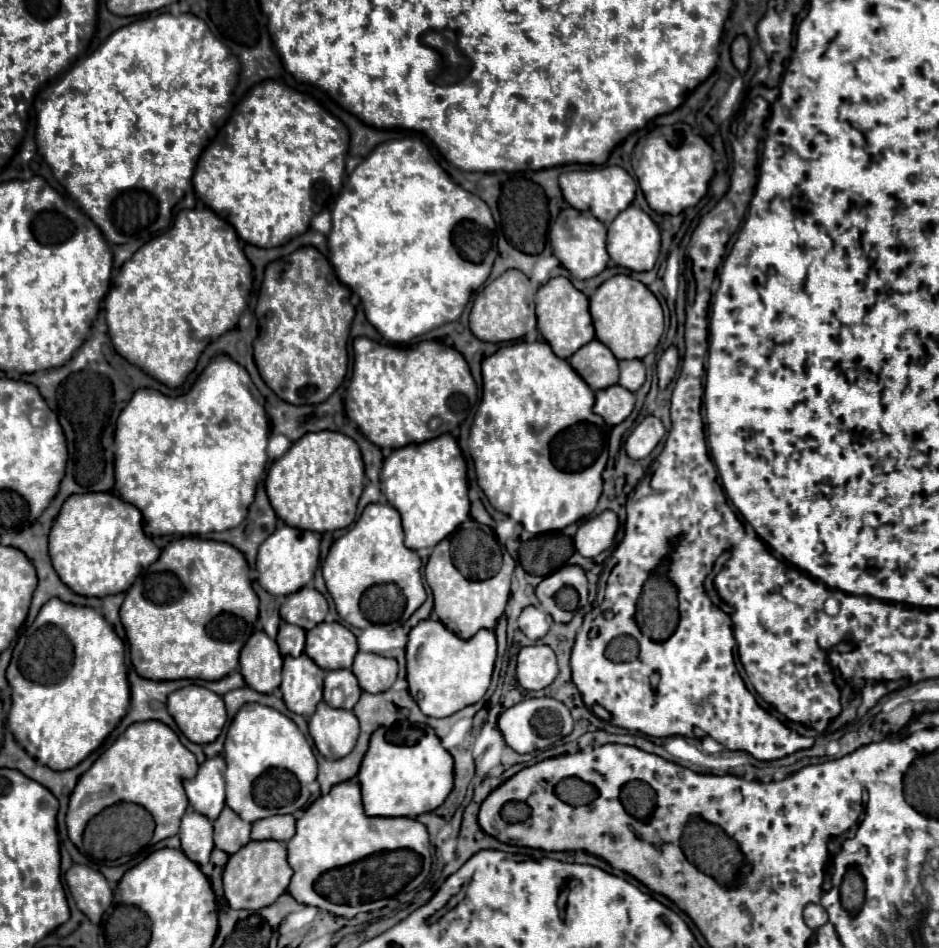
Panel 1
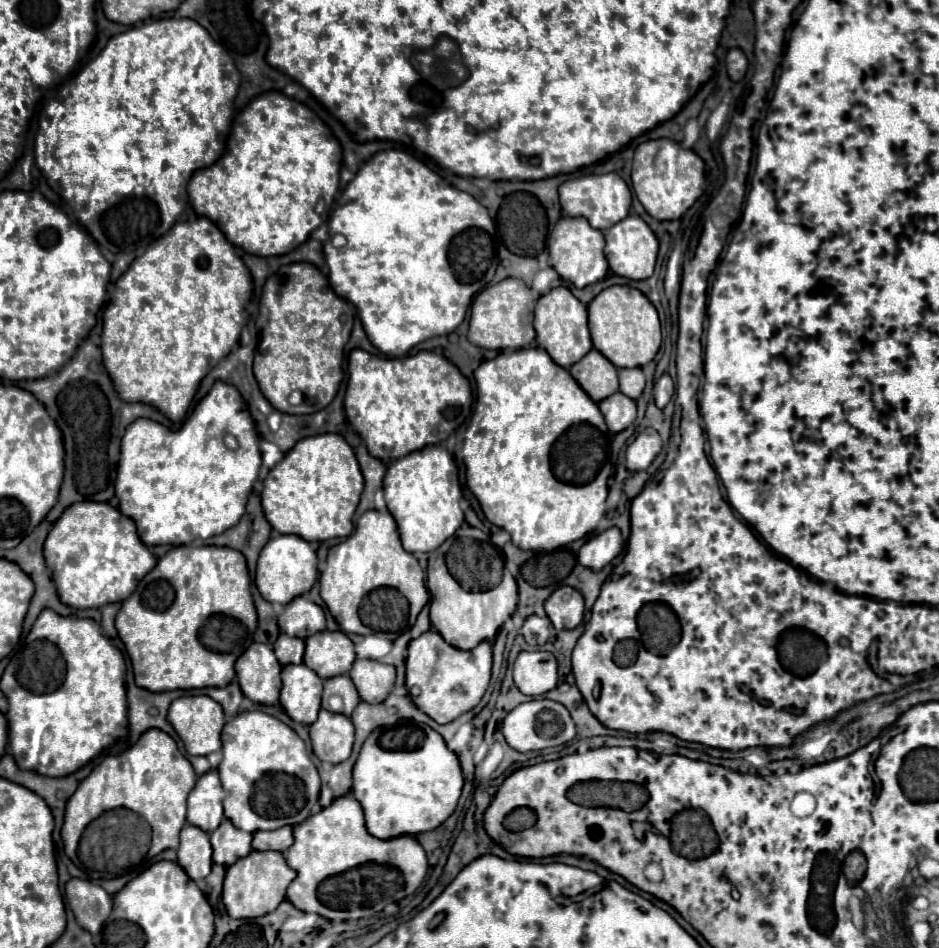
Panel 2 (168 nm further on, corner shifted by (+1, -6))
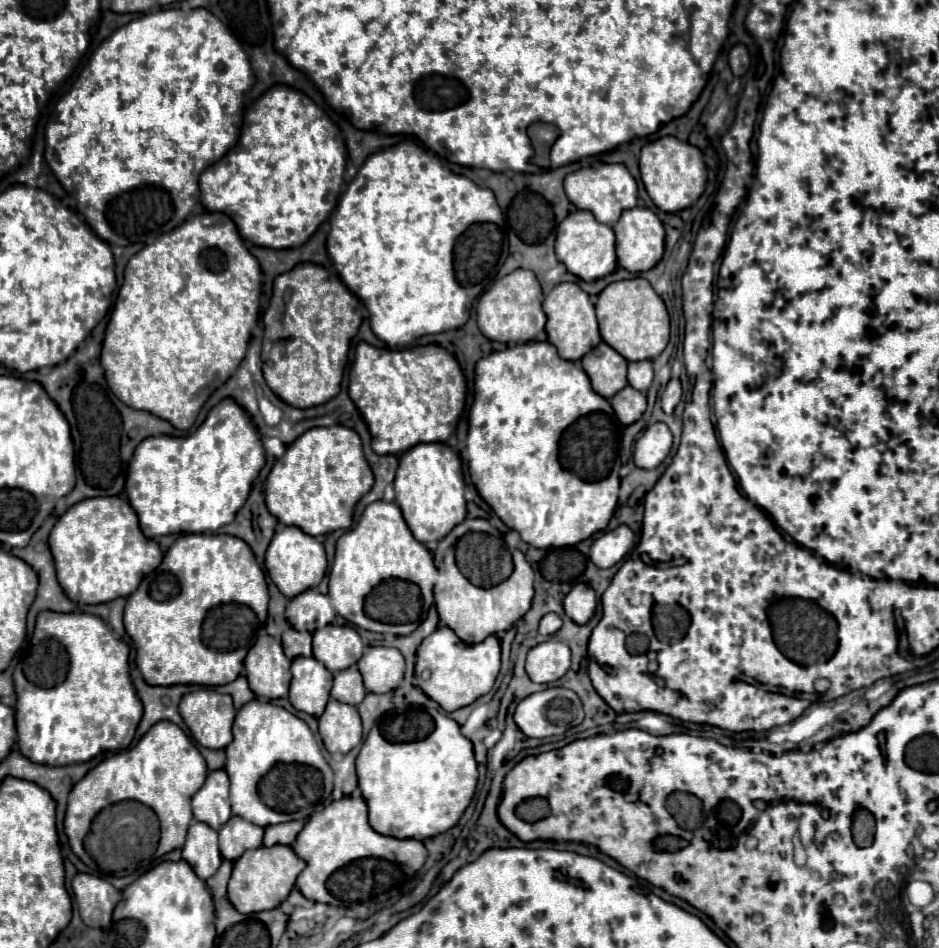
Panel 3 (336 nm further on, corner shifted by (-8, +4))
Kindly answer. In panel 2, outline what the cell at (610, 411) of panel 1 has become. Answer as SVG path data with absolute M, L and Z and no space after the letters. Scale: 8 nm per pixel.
M622 392L604 398L602 402L598 402L598 408L608 424L608 430L614 434L628 428L636 418L636 402Z

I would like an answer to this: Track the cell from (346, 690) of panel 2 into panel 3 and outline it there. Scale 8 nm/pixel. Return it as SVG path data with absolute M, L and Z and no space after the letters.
M355 666L335 674L330 697L345 704L353 704L353 706L357 706L365 698L365 686Z

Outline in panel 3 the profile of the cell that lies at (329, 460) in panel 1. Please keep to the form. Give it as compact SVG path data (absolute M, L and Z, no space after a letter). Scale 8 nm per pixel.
M347 426L311 428L287 446L265 482L269 512L285 526L297 526L309 536L329 534L353 524L353 508L373 486L373 472L363 456L361 438Z

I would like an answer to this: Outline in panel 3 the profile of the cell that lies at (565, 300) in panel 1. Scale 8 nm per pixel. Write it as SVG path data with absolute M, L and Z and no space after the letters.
M565 282L555 286L543 302L543 312L547 316L547 324L545 324L547 340L557 348L561 358L571 362L581 360L593 346L601 342L597 320L595 320L595 306L589 294L585 294L577 284Z

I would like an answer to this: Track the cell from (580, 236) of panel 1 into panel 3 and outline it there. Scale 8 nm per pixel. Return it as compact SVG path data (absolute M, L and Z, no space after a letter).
M575 210L571 212L559 226L557 226L557 238L555 238L555 254L557 260L567 266L571 274L581 278L583 282L593 282L597 278L603 278L611 274L617 268L615 258L615 238L613 228L607 224L601 224L589 214L587 210Z

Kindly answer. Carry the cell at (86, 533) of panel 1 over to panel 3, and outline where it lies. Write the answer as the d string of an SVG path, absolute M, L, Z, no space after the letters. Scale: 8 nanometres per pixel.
M119 496L87 498L71 506L53 526L49 546L55 558L57 580L65 596L77 604L103 604L115 598L127 598L129 594L133 594L133 590L137 590L143 576L151 574L163 560L159 544L141 534L135 510L129 506L129 502L121 500Z

